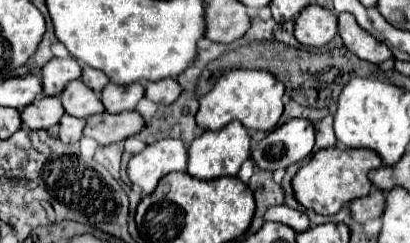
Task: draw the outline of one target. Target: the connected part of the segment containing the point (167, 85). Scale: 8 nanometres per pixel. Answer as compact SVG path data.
M162 79L156 83L146 83L146 97L158 105L170 105L174 103L182 93L182 87L176 83L176 79Z

